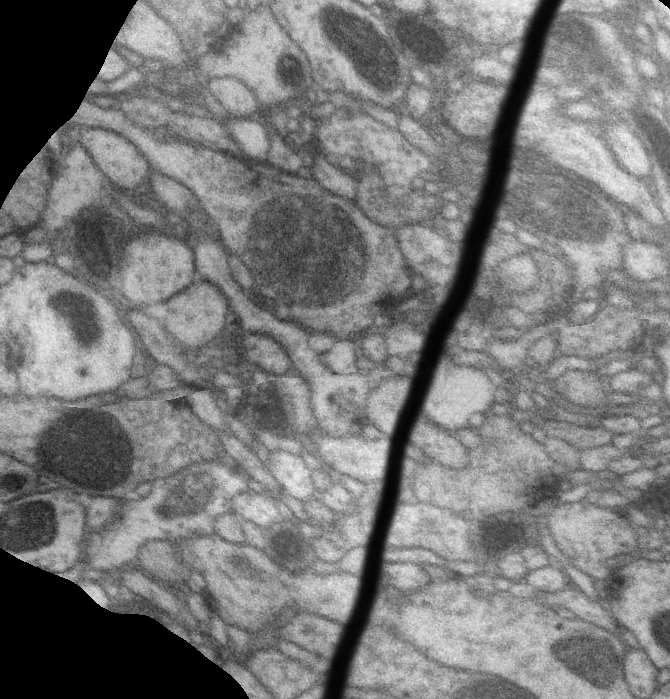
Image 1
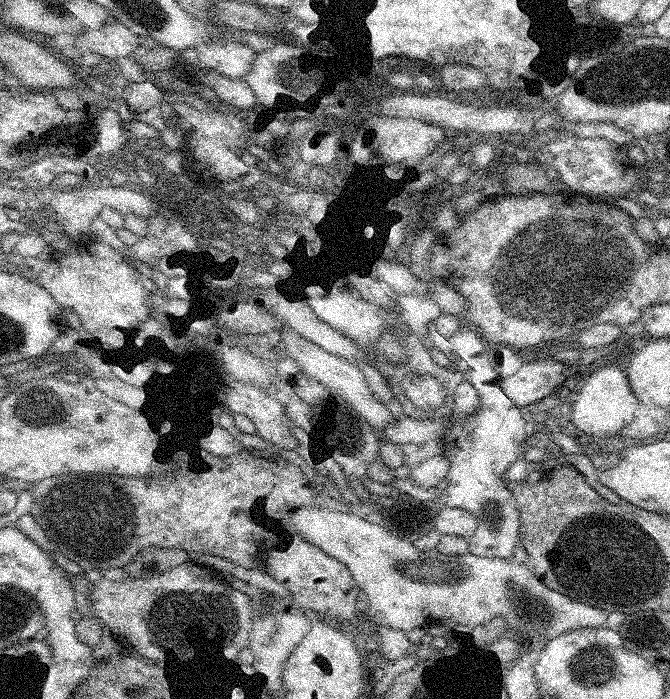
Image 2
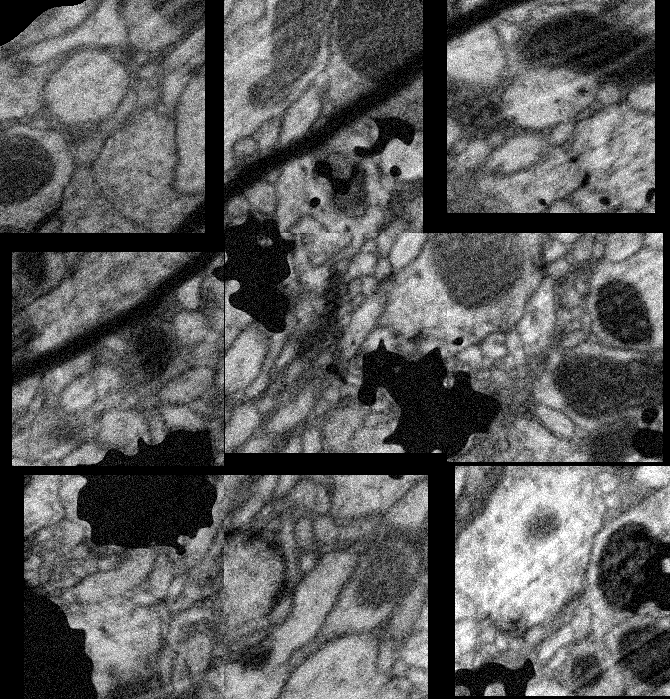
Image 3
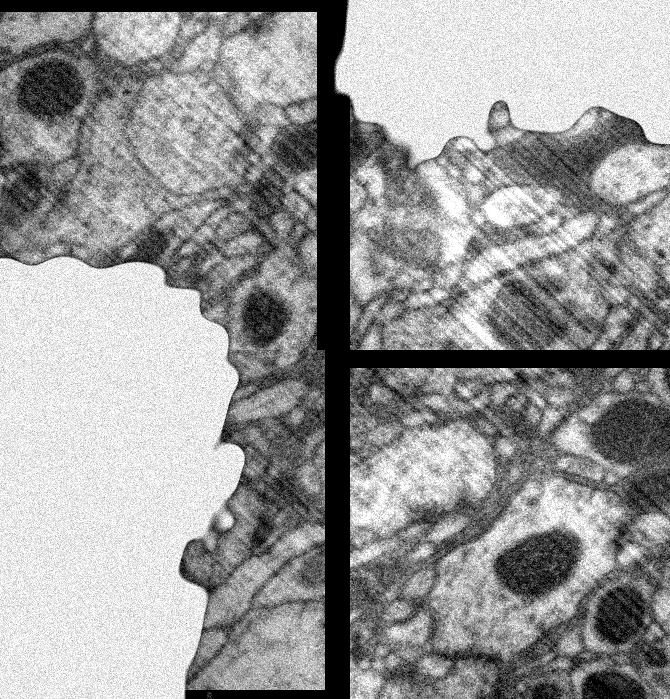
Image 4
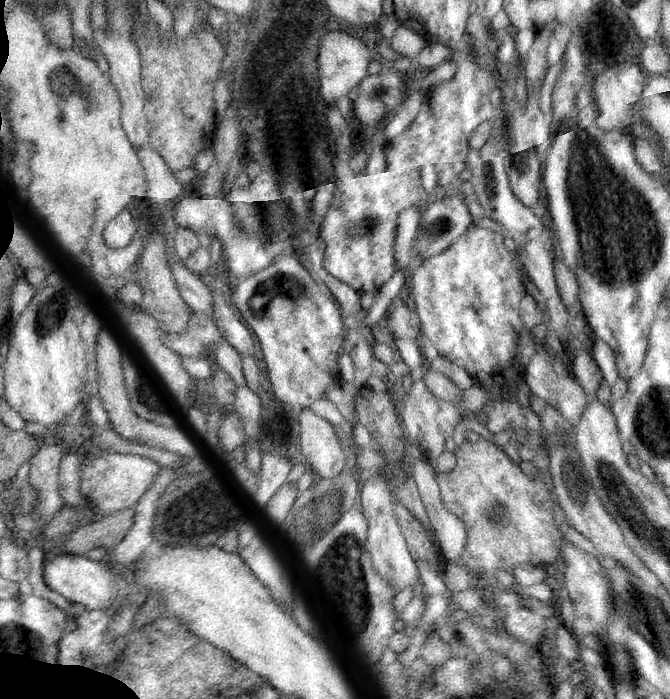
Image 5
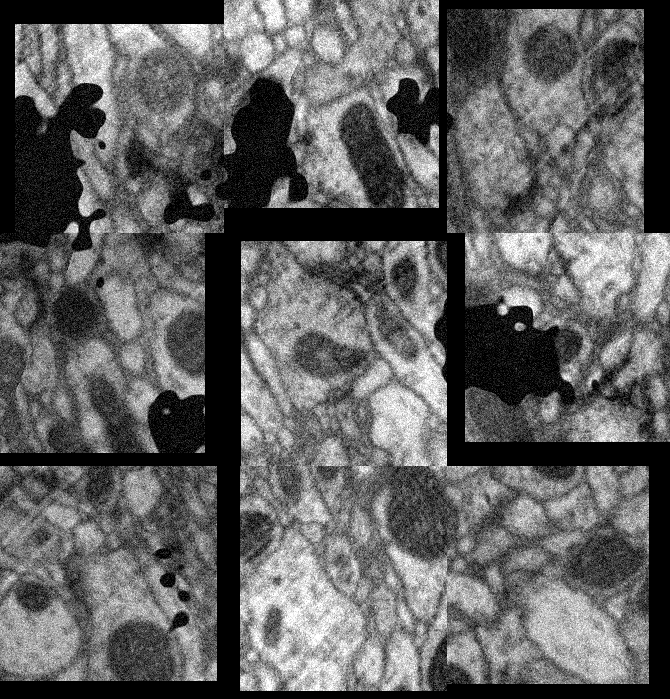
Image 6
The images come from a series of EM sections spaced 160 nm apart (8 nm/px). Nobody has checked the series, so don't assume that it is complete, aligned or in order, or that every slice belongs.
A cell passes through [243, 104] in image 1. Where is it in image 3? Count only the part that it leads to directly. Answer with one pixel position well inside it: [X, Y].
[621, 242]

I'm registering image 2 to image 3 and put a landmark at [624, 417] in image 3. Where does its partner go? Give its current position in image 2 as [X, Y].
[619, 65]

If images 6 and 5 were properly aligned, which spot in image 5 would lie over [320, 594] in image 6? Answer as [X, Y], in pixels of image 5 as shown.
[501, 309]

